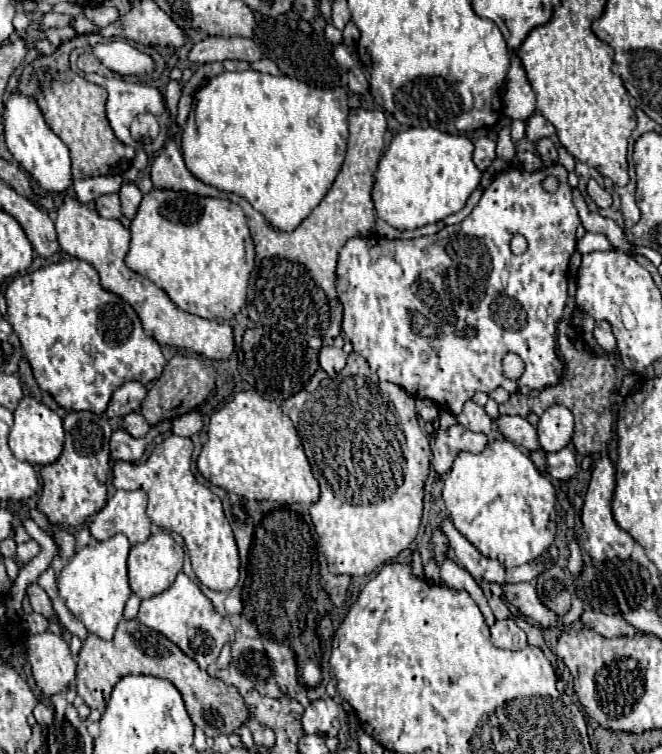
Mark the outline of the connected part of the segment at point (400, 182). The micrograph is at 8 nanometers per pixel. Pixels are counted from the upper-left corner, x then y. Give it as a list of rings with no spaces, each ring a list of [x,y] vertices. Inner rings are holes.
[[[412,127],[396,133],[378,163],[372,189],[378,219],[398,231],[406,231],[438,223],[460,211],[482,177],[472,161],[472,153],[474,143],[466,135],[450,135],[432,127]]]

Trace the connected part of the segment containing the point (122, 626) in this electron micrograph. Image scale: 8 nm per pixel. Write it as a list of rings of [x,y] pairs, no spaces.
[[[122,619],[110,641],[98,635],[88,635],[78,653],[76,667],[76,691],[90,709],[104,711],[108,705],[110,691],[126,675],[152,675],[168,679],[184,695],[186,709],[194,725],[198,725],[208,737],[230,735],[248,719],[242,697],[234,687],[224,685],[220,679],[212,679],[202,671],[194,659],[186,657],[170,639],[156,633],[154,629],[142,625],[136,619]]]

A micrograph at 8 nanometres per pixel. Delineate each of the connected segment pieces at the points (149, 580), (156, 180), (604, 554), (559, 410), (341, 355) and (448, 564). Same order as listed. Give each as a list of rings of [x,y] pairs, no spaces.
[[[158,531],[150,535],[144,543],[132,545],[128,557],[128,579],[132,591],[140,599],[148,599],[152,595],[166,591],[174,583],[178,571],[182,571],[182,559],[184,559],[184,549],[172,539],[168,531]]]
[[[168,141],[160,155],[150,165],[150,177],[156,189],[186,191],[204,197],[230,197],[228,193],[218,193],[214,187],[200,183],[184,165],[182,153],[174,141]]]
[[[601,456],[592,466],[592,479],[590,479],[590,487],[586,491],[584,497],[584,505],[582,505],[582,525],[584,531],[588,533],[588,555],[594,561],[608,561],[608,559],[628,559],[632,549],[634,549],[634,539],[618,527],[618,523],[612,517],[612,495],[614,495],[614,465],[607,456]]]
[[[564,405],[548,407],[538,423],[538,439],[546,453],[560,451],[572,439],[574,419]]]
[[[322,347],[320,349],[320,367],[328,375],[336,375],[346,365],[346,353],[338,347]]]
[[[448,559],[448,561],[444,561],[442,567],[440,567],[440,577],[442,577],[442,583],[444,583],[446,587],[450,587],[450,589],[454,589],[454,591],[468,591],[468,595],[476,601],[478,609],[482,611],[486,625],[488,625],[488,627],[494,625],[494,615],[492,615],[492,611],[490,611],[490,607],[488,607],[486,597],[484,597],[480,585],[472,579],[472,575],[470,575],[466,569],[458,567],[452,559]]]

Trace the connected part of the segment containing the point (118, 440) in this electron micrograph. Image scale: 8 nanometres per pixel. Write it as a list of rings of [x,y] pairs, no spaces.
[[[163,421],[156,426],[153,426],[146,437],[136,439],[132,437],[128,431],[124,429],[116,429],[112,433],[112,439],[110,439],[110,447],[112,447],[112,459],[120,459],[120,461],[138,461],[146,447],[153,441],[153,439],[163,434],[172,428],[171,421]]]

